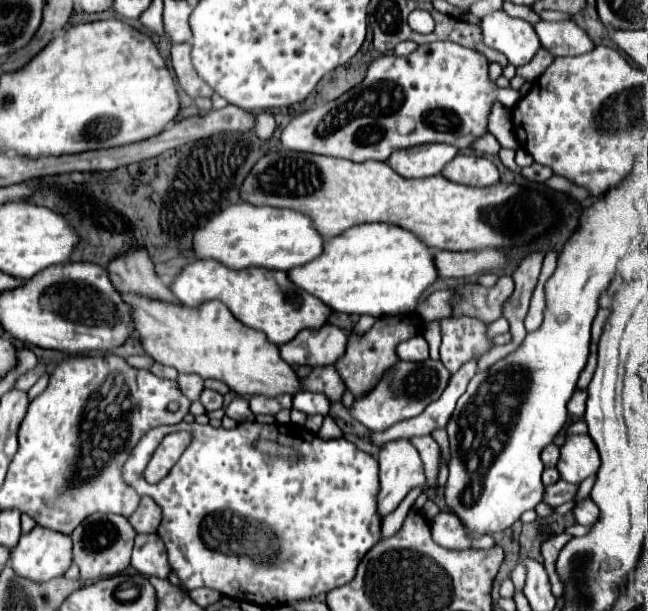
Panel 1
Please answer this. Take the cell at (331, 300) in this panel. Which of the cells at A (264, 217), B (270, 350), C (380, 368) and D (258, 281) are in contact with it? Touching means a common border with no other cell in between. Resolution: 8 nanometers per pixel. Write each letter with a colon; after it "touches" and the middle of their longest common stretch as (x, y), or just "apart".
A: touches (310, 260)
B: apart
C: touches (396, 314)
D: touches (307, 291)

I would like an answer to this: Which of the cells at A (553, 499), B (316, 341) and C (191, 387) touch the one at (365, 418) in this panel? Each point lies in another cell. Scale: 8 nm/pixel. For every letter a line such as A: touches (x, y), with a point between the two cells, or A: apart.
A: apart
B: apart
C: apart

